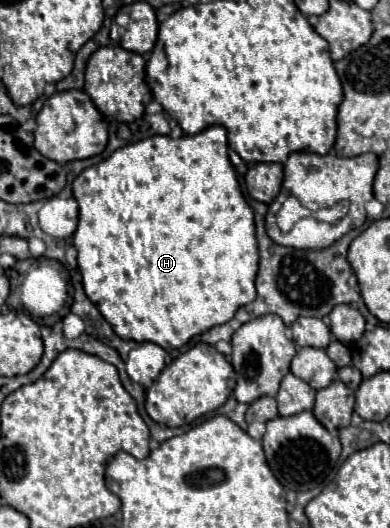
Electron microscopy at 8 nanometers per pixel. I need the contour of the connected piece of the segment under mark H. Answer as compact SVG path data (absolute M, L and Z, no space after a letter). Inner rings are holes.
M212 125L196 135L184 135L180 139L172 139L168 135L154 135L138 143L130 143L122 149L116 149L108 159L84 169L74 179L72 191L74 191L74 199L80 205L80 219L78 219L78 229L74 233L74 247L78 251L78 267L82 273L84 291L88 299L104 315L104 319L112 325L114 333L120 335L122 339L132 339L138 343L150 341L160 345L166 351L178 349L186 345L192 337L208 331L210 327L228 323L242 305L248 305L256 299L254 279L258 273L258 243L254 235L254 213L240 191L236 171L228 156L228 149L226 129L220 125Z

